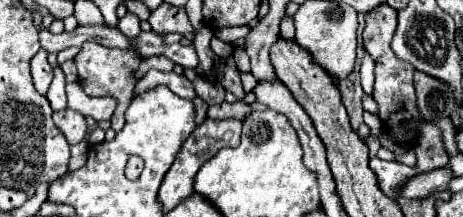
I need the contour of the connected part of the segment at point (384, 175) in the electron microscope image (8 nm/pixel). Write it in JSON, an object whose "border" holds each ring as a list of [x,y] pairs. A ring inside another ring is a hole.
{"border":[[[370,158],[370,168],[372,168],[372,172],[376,174],[376,178],[378,178],[378,186],[380,186],[380,190],[384,190],[384,194],[388,194],[390,198],[394,198],[394,200],[398,200],[398,190],[400,190],[400,186],[410,178],[410,176],[414,176],[416,174],[416,170],[414,168],[410,168],[410,166],[404,166],[404,164],[400,164],[400,162],[386,162],[386,160],[380,160],[380,158]]]}

